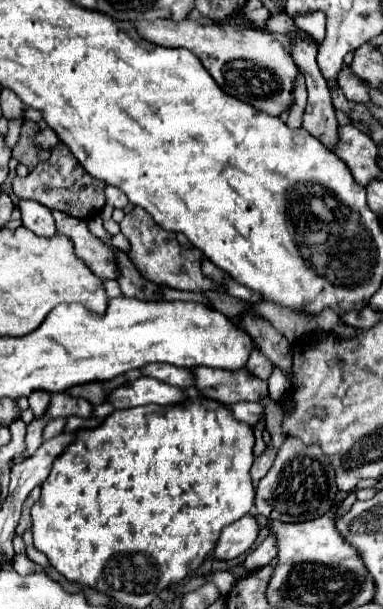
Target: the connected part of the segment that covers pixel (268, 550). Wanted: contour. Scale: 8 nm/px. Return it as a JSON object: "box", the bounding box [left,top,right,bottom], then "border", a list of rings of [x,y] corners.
{"box":[242,537,274,571],"border":[[[266,537],[262,541],[262,545],[258,545],[252,553],[246,555],[246,559],[244,559],[242,565],[244,565],[246,571],[252,571],[252,569],[258,569],[258,567],[268,565],[272,559],[274,559],[274,539]]]}

